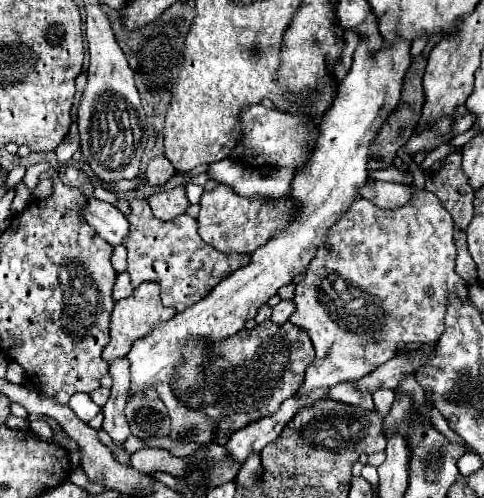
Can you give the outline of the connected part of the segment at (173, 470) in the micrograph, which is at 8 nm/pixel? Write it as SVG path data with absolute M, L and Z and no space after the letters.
M142 448L130 456L130 466L142 474L168 472L168 474L180 476L182 472L186 472L186 464L188 464L188 458L170 456L170 452L160 448Z

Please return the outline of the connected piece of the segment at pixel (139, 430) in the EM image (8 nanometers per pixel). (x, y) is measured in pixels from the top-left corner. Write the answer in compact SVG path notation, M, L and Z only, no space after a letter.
M146 388L146 392L128 398L126 420L130 424L130 432L140 440L170 434L168 410L154 388Z

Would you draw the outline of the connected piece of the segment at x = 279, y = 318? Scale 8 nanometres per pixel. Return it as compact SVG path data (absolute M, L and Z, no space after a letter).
M280 300L274 306L274 312L272 312L270 320L276 322L276 324L284 324L292 314L294 314L294 300Z

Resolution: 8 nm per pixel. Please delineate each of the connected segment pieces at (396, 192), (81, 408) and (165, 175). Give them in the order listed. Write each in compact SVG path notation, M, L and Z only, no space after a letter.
M368 182L360 194L374 202L380 208L400 208L402 204L410 202L412 190L410 186L404 184L394 184L394 182Z
M74 394L68 402L68 406L72 408L72 412L82 420L82 422L90 422L98 412L100 412L100 406L96 406L88 394Z
M164 156L152 158L152 160L148 162L146 178L148 178L148 184L150 184L150 186L162 186L162 184L166 184L174 174L176 174L174 166L172 166L170 160L164 158Z

